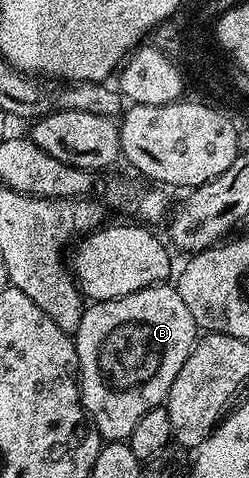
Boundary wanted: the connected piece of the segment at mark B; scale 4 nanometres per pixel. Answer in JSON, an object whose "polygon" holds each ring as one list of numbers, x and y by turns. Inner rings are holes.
{"polygon":[[171,283,150,285,133,295,88,304,73,334,79,360,79,398,104,442,130,438,145,411,163,405,197,340,189,307]]}

